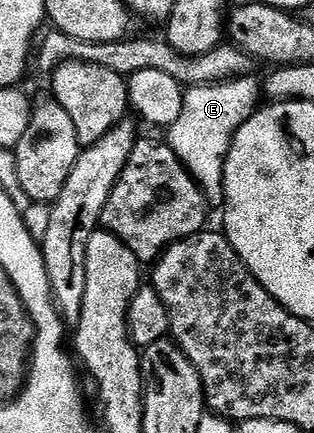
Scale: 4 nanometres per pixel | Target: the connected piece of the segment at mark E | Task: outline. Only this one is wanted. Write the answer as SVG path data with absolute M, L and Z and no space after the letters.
M255 75L239 76L237 80L223 80L217 84L197 84L189 87L184 94L182 114L166 129L166 142L174 150L176 157L184 163L184 169L195 178L209 205L224 203L224 159L232 145L232 137L255 114L262 104L262 84Z

